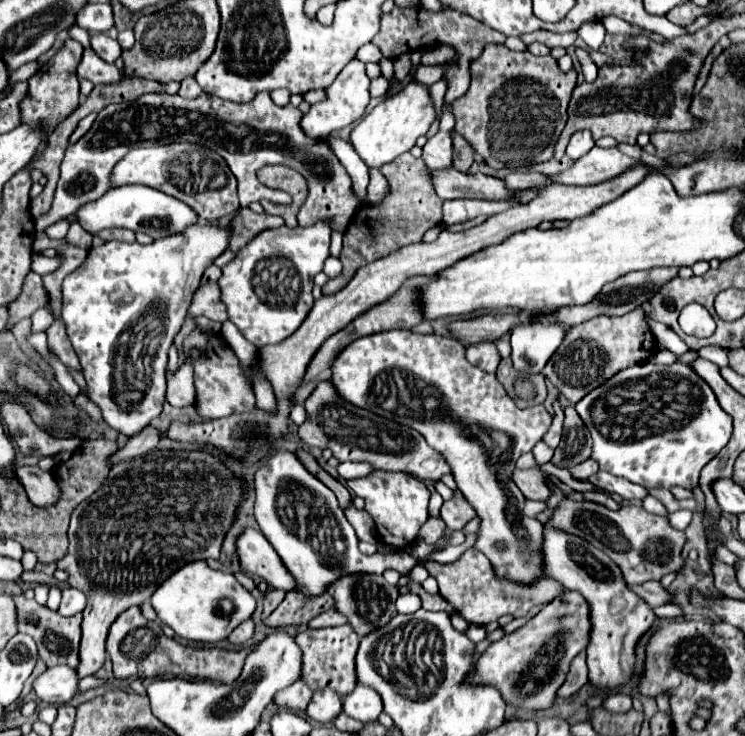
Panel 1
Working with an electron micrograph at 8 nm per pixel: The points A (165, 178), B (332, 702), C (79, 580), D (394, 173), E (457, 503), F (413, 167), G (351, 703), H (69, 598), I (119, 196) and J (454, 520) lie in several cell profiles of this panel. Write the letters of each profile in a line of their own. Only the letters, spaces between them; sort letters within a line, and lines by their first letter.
A
B
C
D F
E J
G
H
I

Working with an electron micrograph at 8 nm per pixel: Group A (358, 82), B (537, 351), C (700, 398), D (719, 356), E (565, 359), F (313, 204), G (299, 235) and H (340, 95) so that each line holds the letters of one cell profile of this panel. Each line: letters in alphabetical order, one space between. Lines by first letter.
A H
B
C
D
E
F
G

